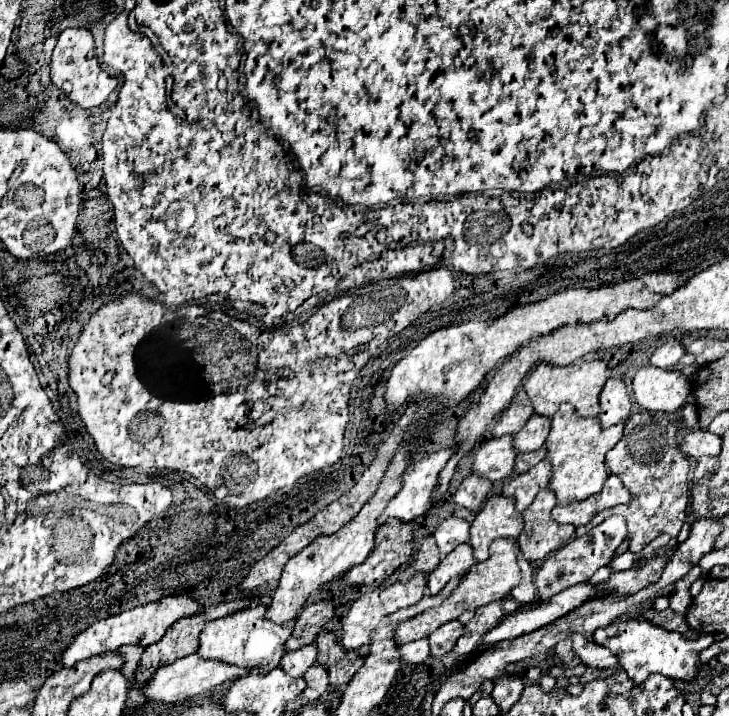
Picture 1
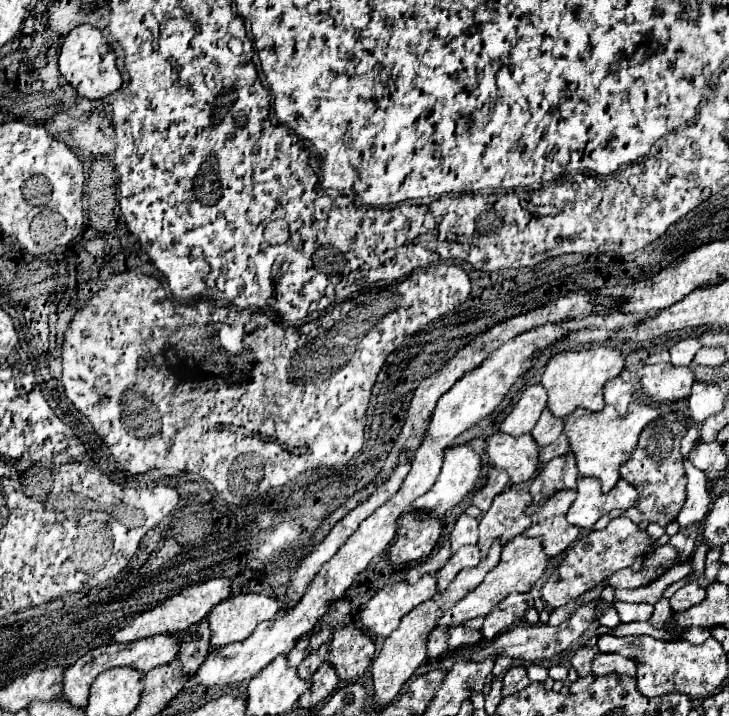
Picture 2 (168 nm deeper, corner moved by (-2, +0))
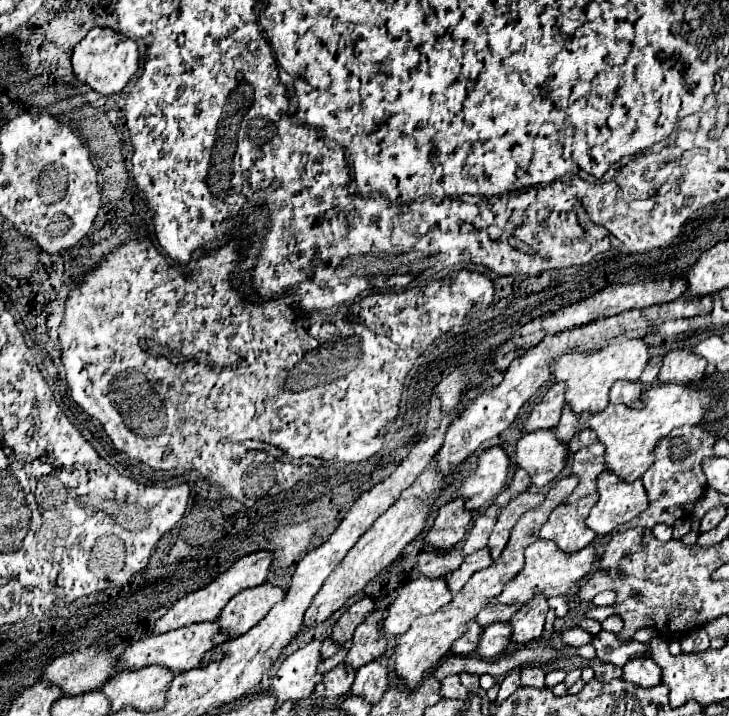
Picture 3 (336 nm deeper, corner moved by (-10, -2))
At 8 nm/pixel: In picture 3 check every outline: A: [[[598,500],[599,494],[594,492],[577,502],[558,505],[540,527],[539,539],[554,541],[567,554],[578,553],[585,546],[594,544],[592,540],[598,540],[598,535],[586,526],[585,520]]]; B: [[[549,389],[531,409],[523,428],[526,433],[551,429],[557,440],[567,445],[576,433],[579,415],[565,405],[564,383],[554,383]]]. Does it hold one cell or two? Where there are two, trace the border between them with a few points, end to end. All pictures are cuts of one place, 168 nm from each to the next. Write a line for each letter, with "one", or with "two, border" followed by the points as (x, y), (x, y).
A: one
B: two, border (565, 405), (561, 409), (559, 419), (550, 428)

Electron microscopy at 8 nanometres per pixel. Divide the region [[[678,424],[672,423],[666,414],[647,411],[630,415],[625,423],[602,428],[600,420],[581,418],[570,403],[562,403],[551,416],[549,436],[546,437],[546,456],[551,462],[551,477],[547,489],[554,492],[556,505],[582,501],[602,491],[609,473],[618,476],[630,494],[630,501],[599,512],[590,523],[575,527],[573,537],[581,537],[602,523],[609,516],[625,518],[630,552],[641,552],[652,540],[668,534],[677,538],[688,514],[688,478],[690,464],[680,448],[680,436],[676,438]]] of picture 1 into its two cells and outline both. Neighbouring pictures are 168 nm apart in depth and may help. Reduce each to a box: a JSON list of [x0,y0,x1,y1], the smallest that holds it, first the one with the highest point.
[[546,403,625,505],[573,411,690,552]]

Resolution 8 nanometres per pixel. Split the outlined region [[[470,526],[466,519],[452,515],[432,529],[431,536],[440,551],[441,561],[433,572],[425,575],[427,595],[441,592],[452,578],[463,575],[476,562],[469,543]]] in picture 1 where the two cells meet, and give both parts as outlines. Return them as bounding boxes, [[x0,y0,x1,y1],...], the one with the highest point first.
[[432,515,471,557],[425,542,475,595]]

